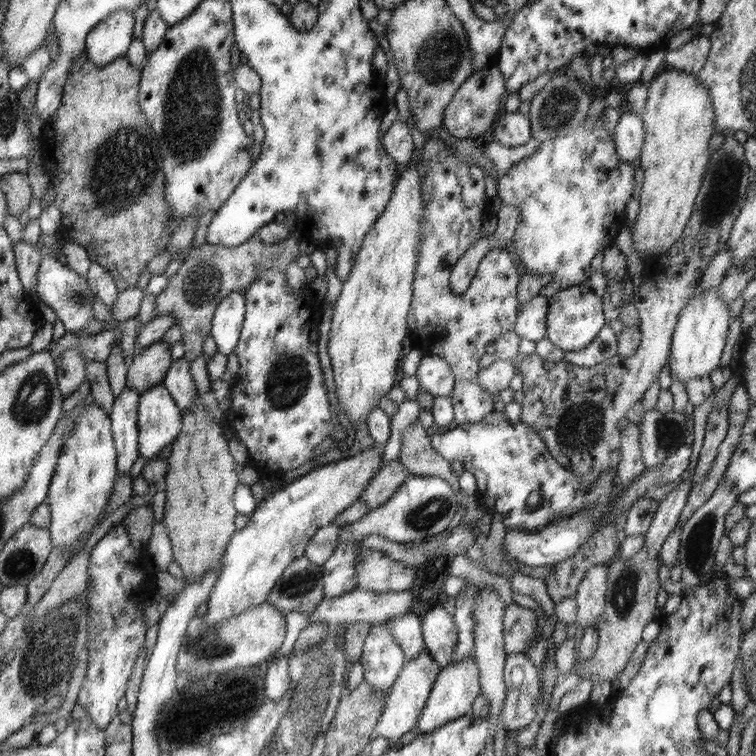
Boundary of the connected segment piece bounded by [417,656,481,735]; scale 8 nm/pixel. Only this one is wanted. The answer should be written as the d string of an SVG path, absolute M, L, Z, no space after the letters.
M468 656L466 660L460 660L456 664L446 665L441 670L441 673L438 674L436 685L429 695L429 701L426 702L425 710L422 710L420 718L418 718L417 728L419 734L432 732L441 728L444 724L470 715L474 700L480 694L479 672L474 656Z

